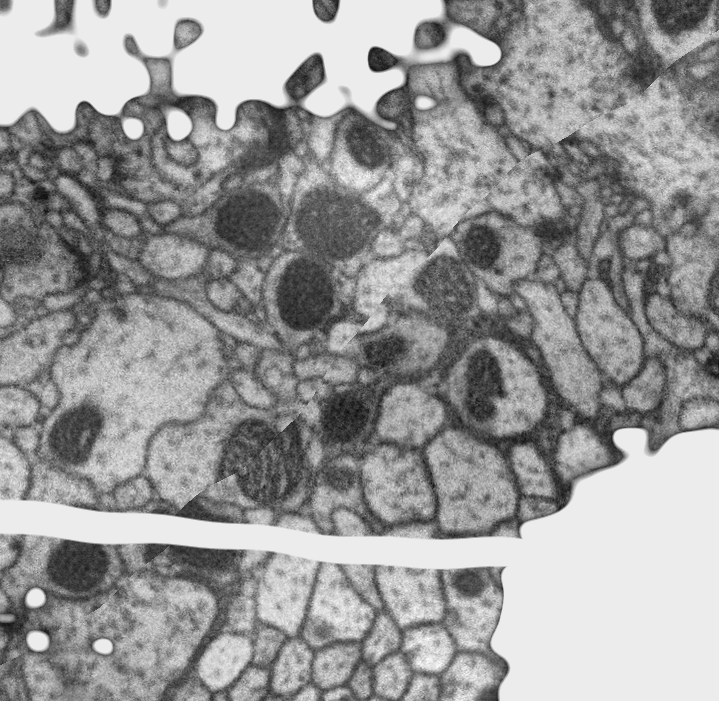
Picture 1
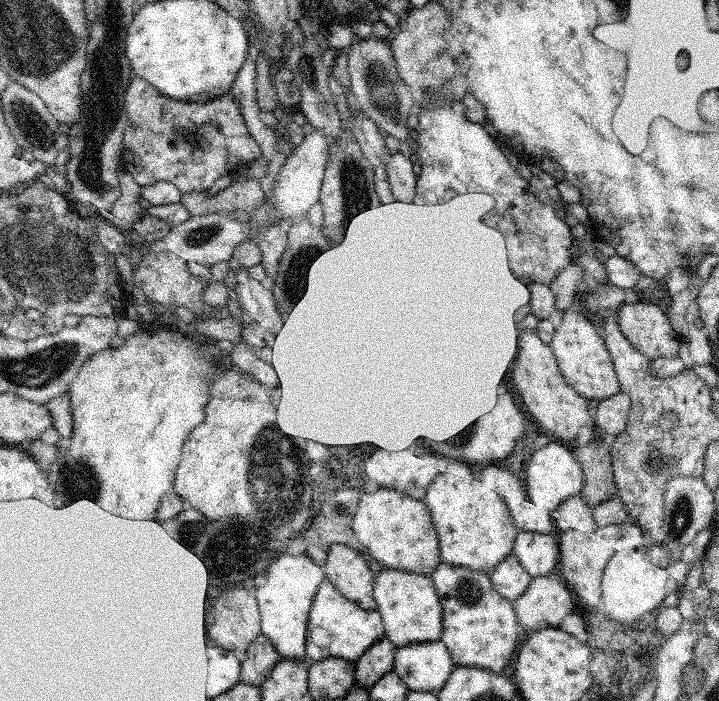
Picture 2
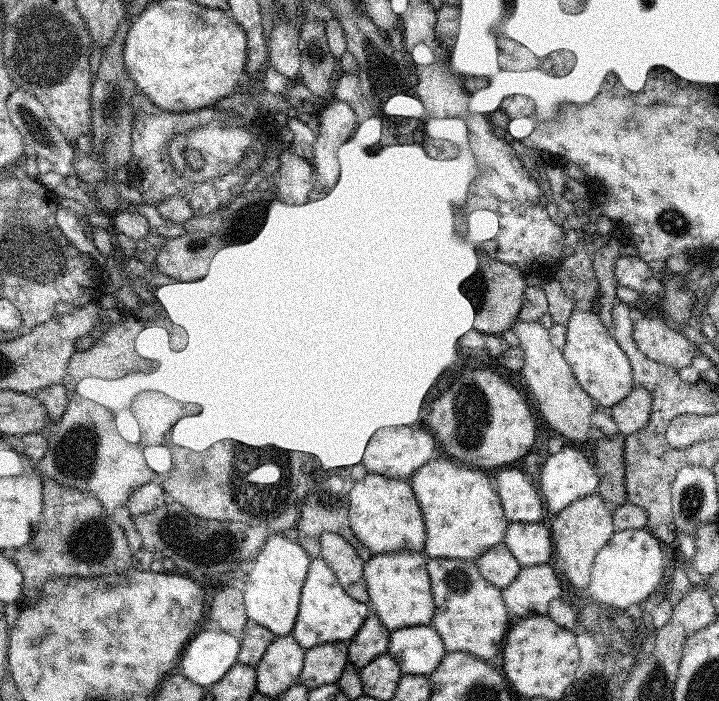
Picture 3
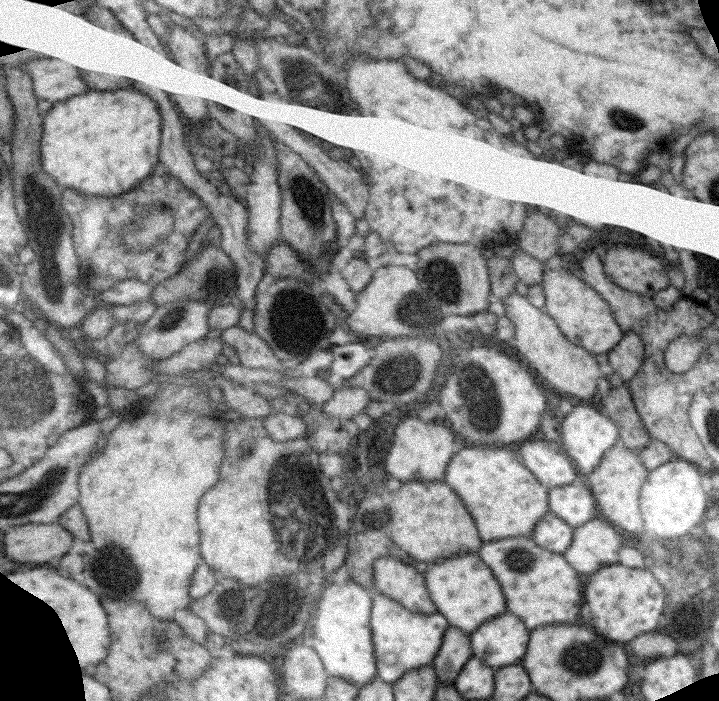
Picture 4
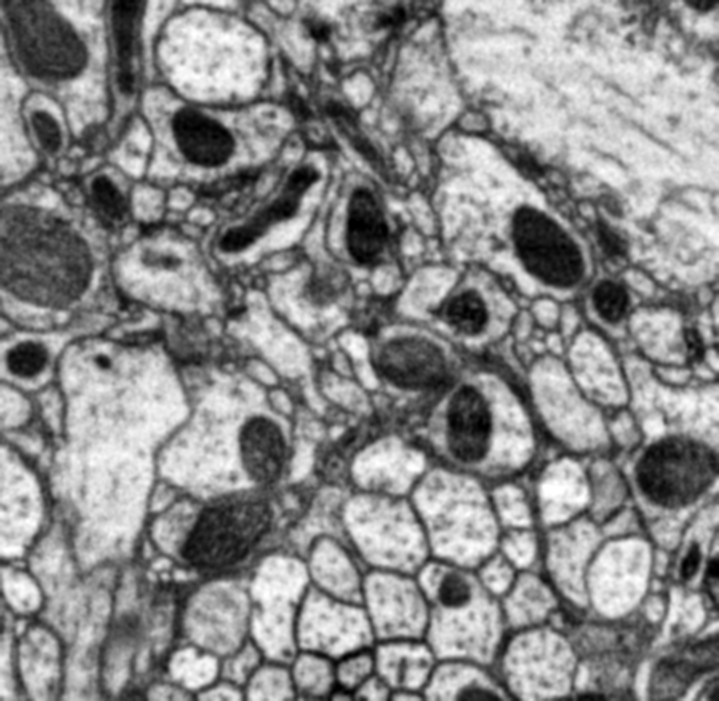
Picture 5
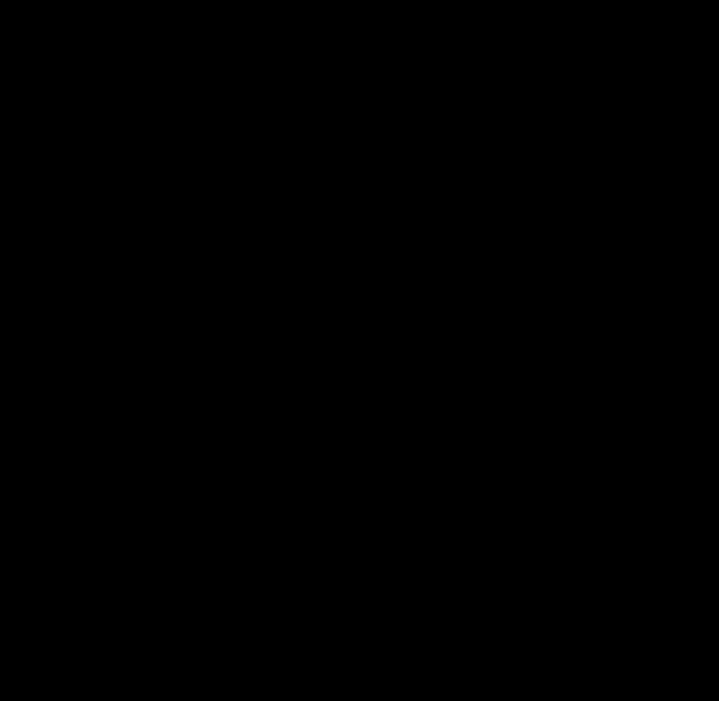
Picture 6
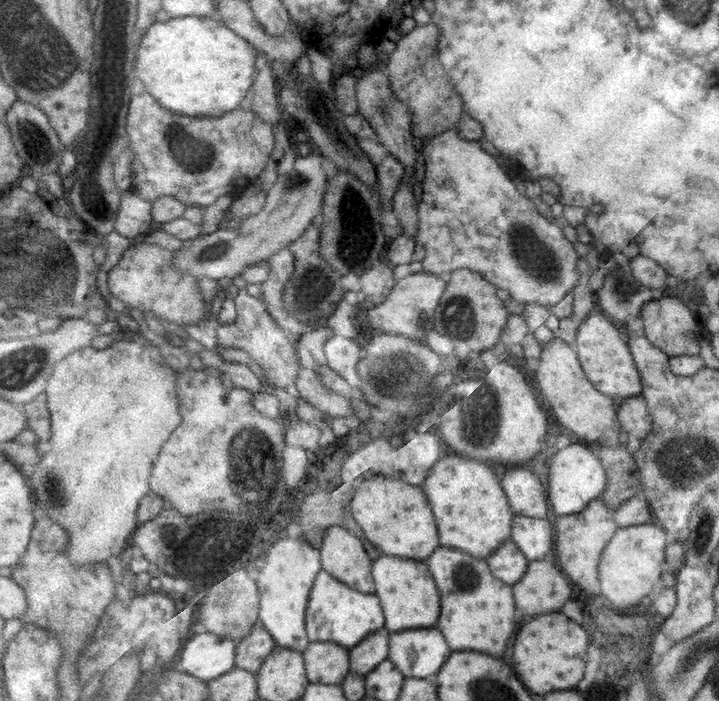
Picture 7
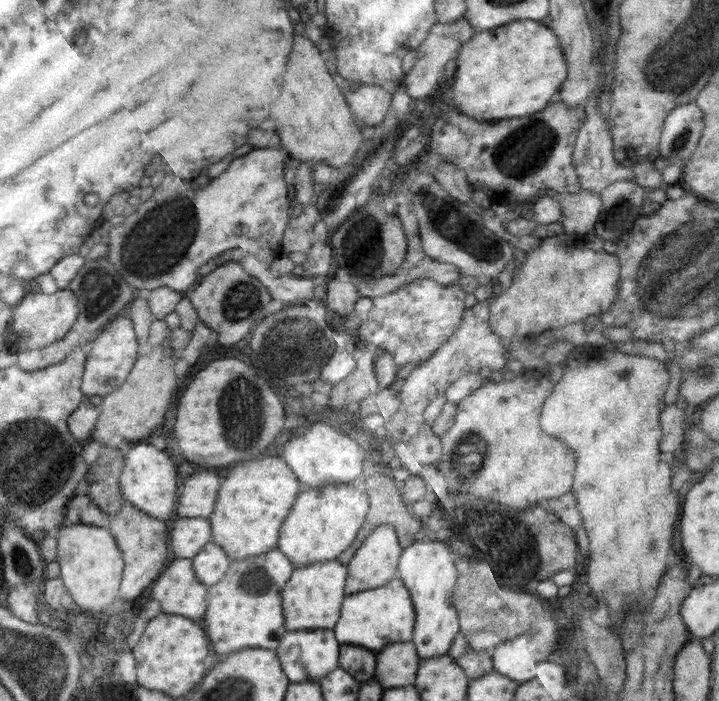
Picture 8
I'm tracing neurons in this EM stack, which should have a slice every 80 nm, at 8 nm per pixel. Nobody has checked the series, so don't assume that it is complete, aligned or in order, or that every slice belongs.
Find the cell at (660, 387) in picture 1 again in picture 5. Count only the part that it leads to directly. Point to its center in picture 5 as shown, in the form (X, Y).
(623, 430)

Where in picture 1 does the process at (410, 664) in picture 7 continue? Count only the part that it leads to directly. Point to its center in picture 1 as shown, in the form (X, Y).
(429, 648)

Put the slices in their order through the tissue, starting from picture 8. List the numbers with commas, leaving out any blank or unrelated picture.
8, 5, 7, 2, 4, 3, 1

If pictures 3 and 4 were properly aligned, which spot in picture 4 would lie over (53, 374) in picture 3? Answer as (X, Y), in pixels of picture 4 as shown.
(67, 498)

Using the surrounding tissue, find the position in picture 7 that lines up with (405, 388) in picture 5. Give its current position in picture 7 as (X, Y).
(394, 397)

